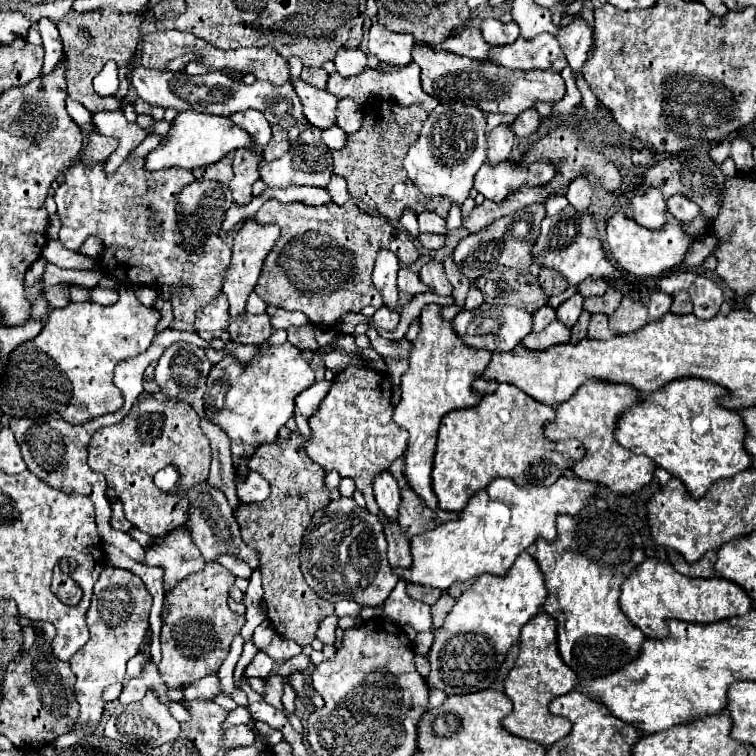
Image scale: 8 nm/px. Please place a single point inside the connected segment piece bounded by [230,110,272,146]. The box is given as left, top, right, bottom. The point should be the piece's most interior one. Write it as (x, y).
(254, 123)

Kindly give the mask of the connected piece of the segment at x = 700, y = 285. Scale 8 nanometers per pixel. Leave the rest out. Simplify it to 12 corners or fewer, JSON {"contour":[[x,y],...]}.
{"contour":[[698,276],[688,292],[698,318],[714,318],[722,290]]}

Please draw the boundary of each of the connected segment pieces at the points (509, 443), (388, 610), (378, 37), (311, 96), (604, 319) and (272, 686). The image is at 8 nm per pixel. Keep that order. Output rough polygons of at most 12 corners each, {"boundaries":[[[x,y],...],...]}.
{"boundaries":[[[500,384],[442,418],[438,508],[494,478],[550,486],[584,446],[548,440],[544,406]],[[399,580],[384,602],[384,618],[432,630],[431,607],[406,594]],[[382,24],[368,30],[368,50],[378,62],[404,68],[414,38]],[[292,82],[302,114],[320,130],[334,124],[338,98]],[[592,314],[588,336],[612,338],[606,314]],[[270,676],[264,686],[266,704],[284,712],[280,702],[284,678]]]}

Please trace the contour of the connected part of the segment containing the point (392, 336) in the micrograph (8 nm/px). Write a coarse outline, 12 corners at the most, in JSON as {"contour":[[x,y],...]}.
{"contour":[[416,294],[402,306],[398,328],[378,333],[388,340],[402,340],[420,308],[430,302],[450,306],[452,296]]}

